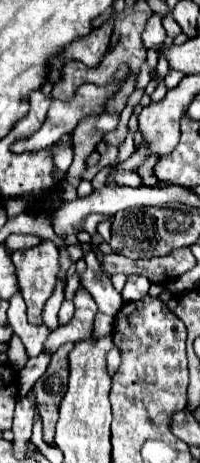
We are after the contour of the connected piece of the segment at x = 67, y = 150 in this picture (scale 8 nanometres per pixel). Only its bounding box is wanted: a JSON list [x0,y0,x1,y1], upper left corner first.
[53,144,73,172]

